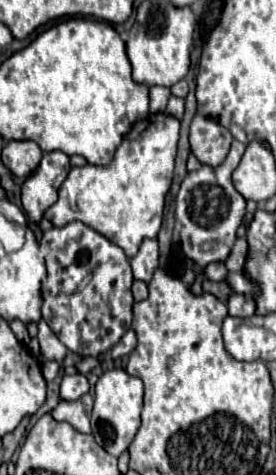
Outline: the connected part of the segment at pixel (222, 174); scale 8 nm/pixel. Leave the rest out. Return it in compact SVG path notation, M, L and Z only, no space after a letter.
M233 140L231 150L221 166L217 168L201 166L199 170L189 172L181 182L179 194L175 198L177 202L175 214L183 226L181 228L183 252L199 268L205 268L211 262L225 262L237 240L237 228L245 218L245 202L243 202L243 196L231 184L231 172L239 164L243 152L245 152L245 144L239 140Z

